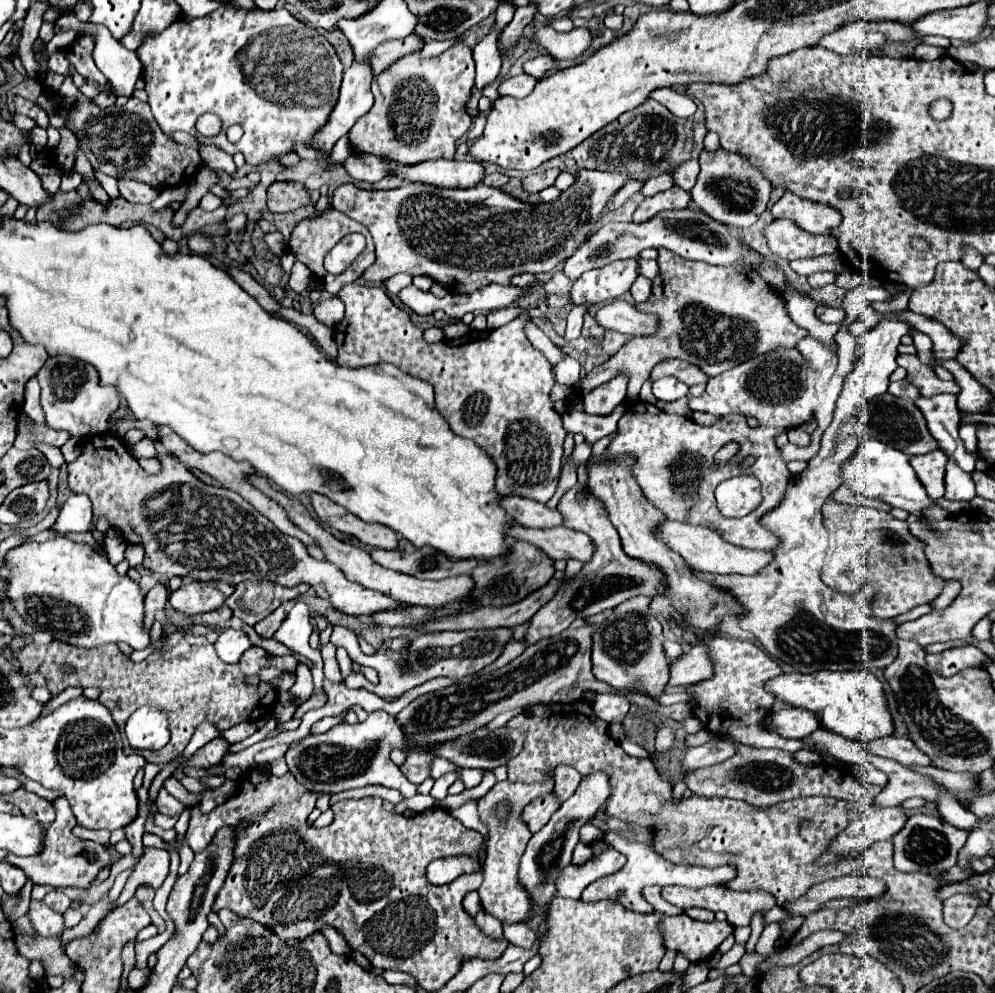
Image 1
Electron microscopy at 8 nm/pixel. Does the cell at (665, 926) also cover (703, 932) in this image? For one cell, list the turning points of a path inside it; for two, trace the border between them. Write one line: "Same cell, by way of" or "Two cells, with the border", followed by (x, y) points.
Same cell, by way of (677, 929)

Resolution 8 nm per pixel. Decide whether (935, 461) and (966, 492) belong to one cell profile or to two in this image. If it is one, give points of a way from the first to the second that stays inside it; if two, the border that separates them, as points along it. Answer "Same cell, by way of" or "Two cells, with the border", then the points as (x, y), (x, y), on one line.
Two cells, with the border (944, 496), (946, 491), (945, 478), (946, 464), (948, 461), (947, 456)

